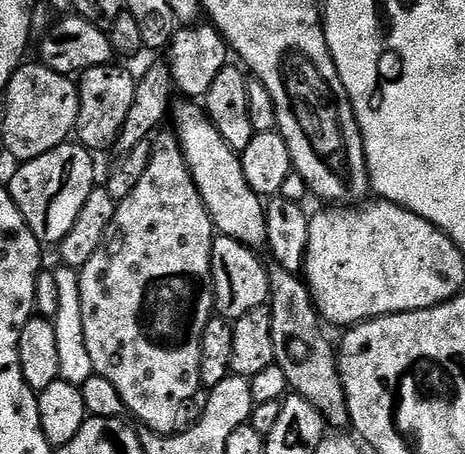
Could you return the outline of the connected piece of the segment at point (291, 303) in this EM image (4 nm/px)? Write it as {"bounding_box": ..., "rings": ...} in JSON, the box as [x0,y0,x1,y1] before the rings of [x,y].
{"bounding_box":[268,264,349,431],"rings":[[[273,264],[268,269],[270,290],[270,331],[274,331],[274,355],[276,364],[286,375],[289,390],[295,396],[306,399],[324,418],[333,430],[344,431],[349,428],[348,404],[342,387],[340,372],[336,366],[336,349],[328,342],[326,334],[320,330],[322,318],[312,302],[312,293],[307,284],[297,274],[284,267]]]}

